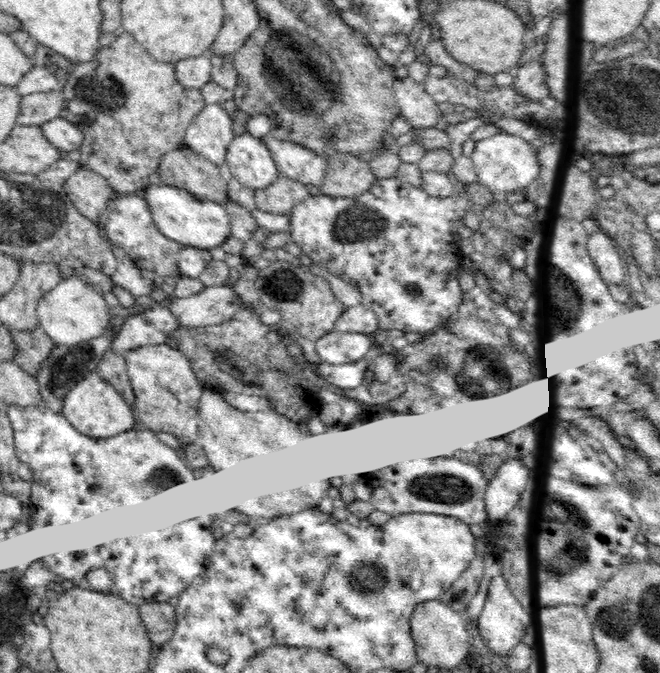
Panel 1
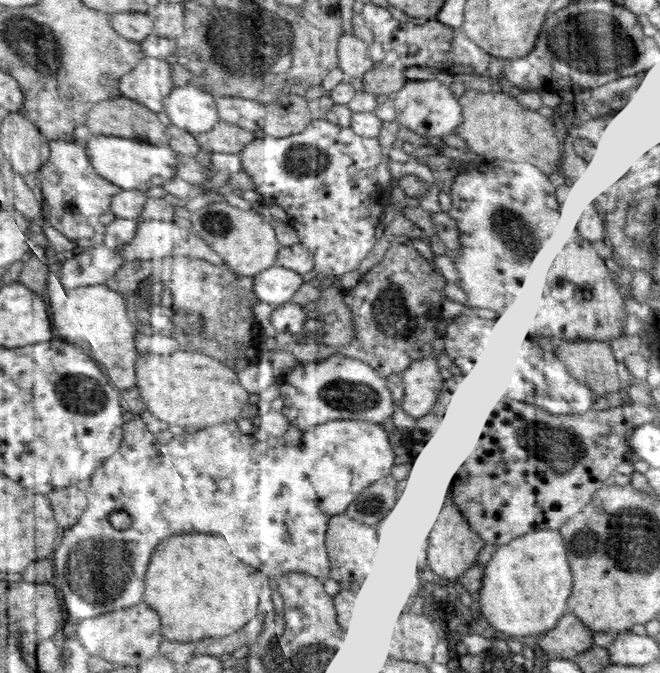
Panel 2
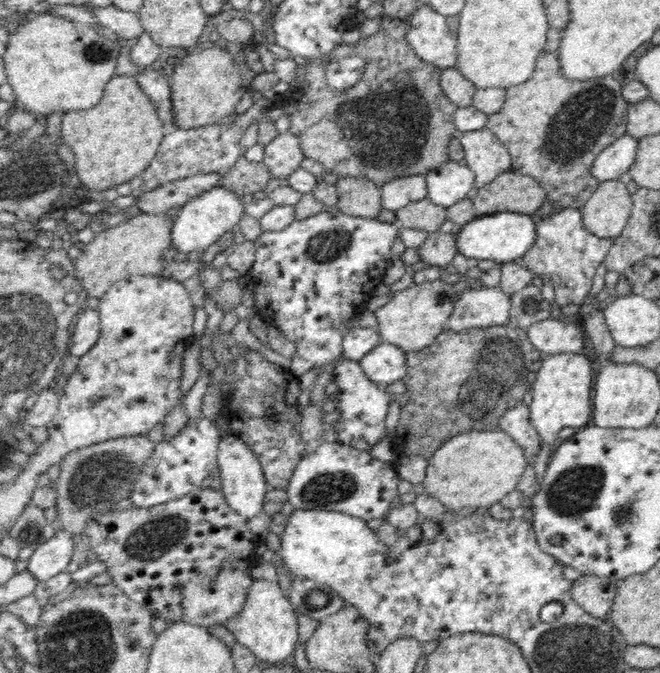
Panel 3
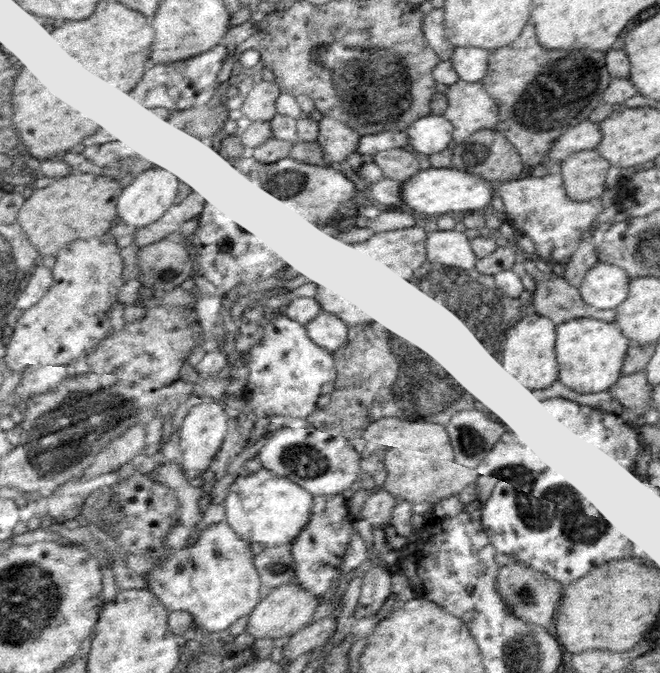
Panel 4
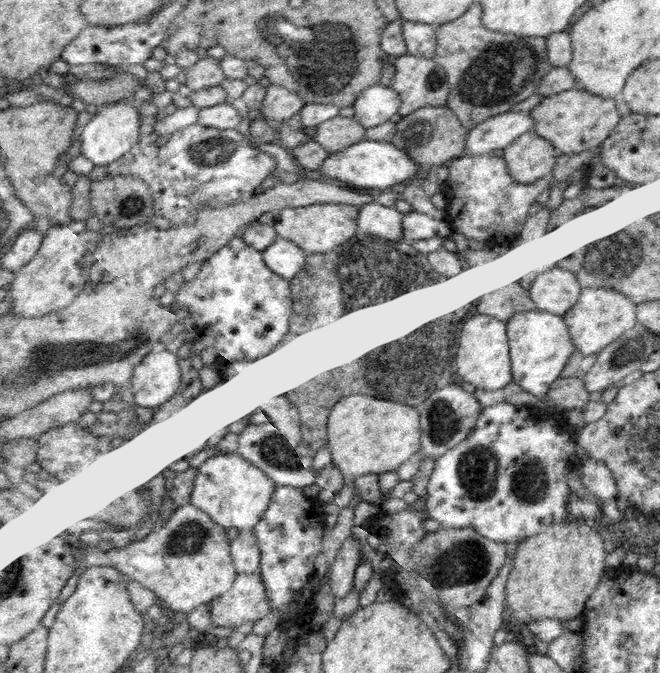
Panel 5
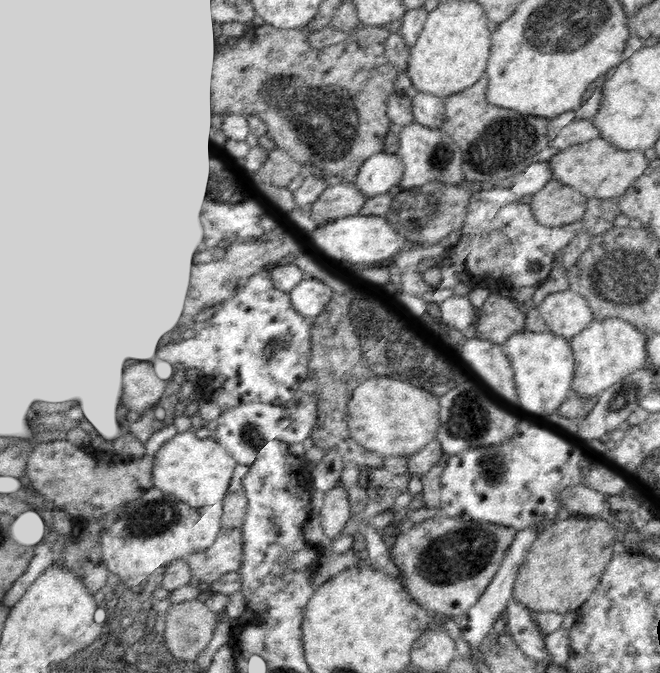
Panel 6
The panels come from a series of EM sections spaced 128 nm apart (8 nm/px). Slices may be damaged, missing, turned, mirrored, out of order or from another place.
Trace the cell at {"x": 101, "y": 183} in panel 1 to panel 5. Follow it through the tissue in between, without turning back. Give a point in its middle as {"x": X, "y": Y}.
{"x": 530, "y": 158}

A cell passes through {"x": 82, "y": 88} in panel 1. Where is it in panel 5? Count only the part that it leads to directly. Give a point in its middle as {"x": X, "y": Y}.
{"x": 489, "y": 71}

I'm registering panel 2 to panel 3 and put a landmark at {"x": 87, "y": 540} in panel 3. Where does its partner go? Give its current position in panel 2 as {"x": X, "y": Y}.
{"x": 628, "y": 441}

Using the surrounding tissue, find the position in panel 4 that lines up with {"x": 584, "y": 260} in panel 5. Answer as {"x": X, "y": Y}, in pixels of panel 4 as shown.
{"x": 624, "y": 257}

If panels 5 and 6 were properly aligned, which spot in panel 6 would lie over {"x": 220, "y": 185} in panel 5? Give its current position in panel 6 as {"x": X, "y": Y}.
{"x": 254, "y": 220}

